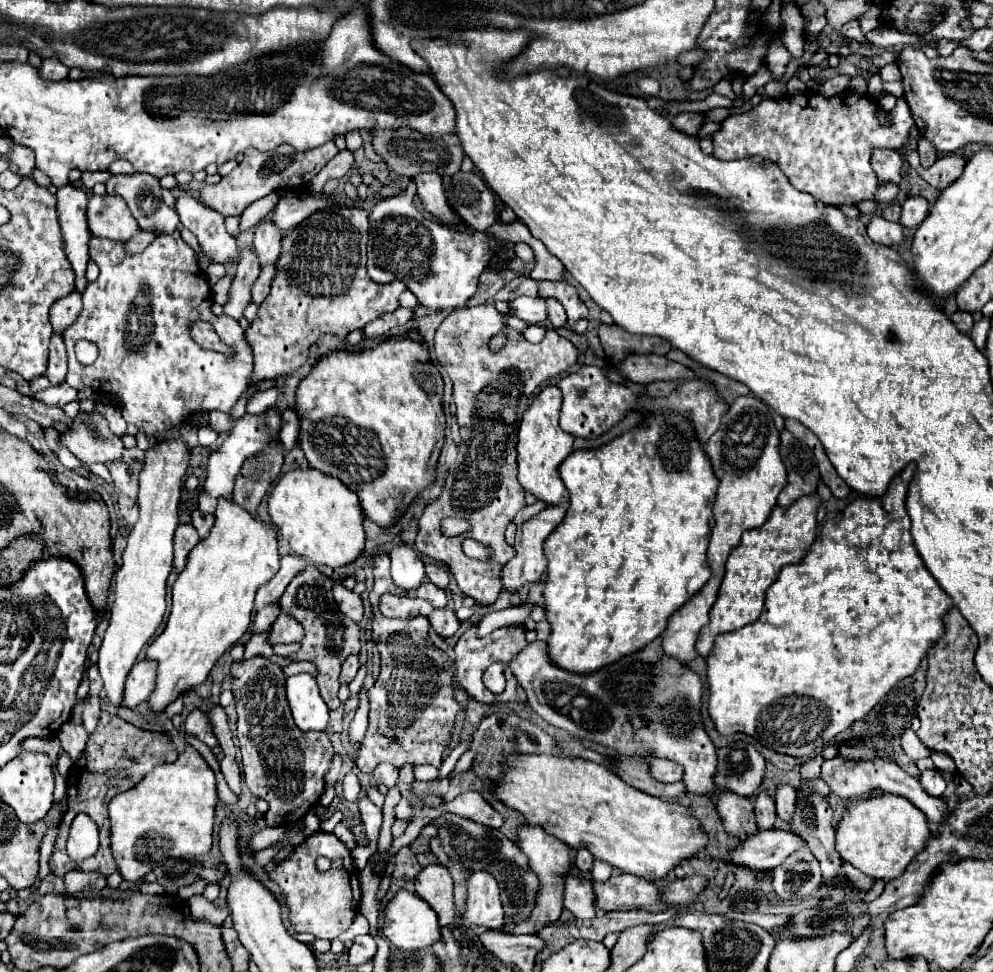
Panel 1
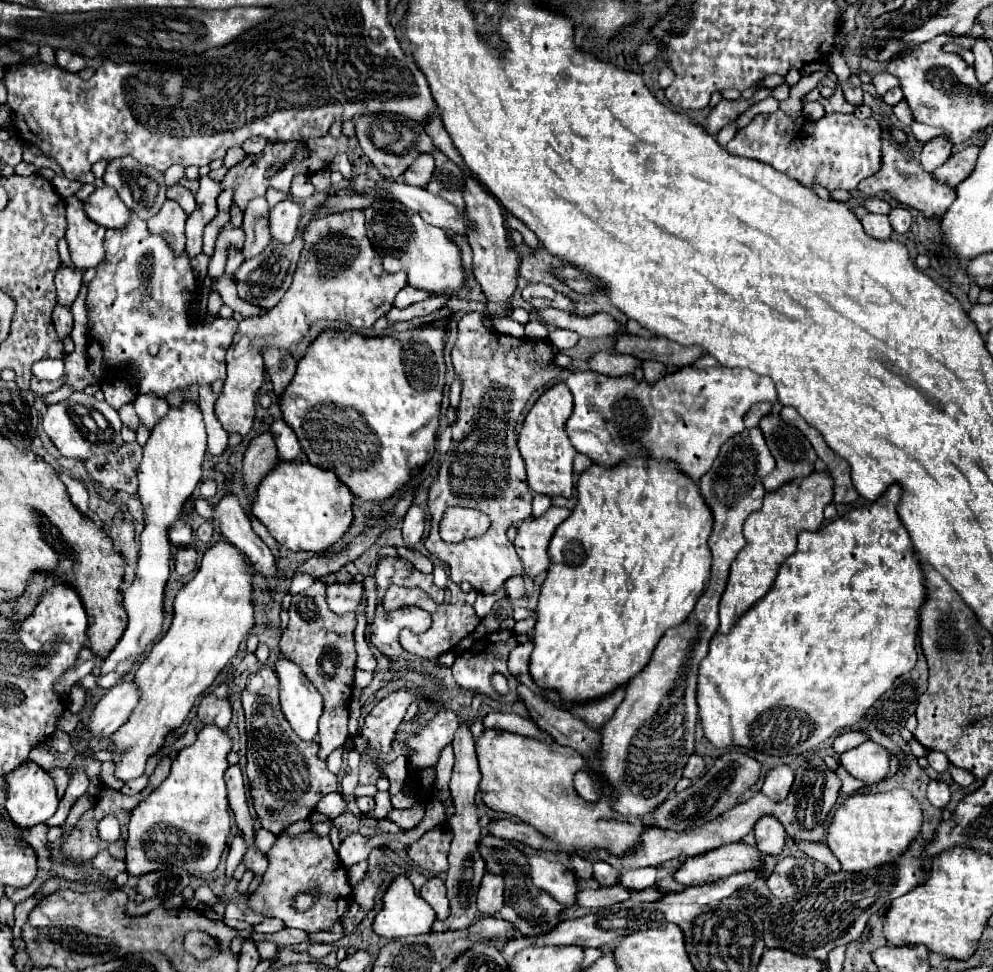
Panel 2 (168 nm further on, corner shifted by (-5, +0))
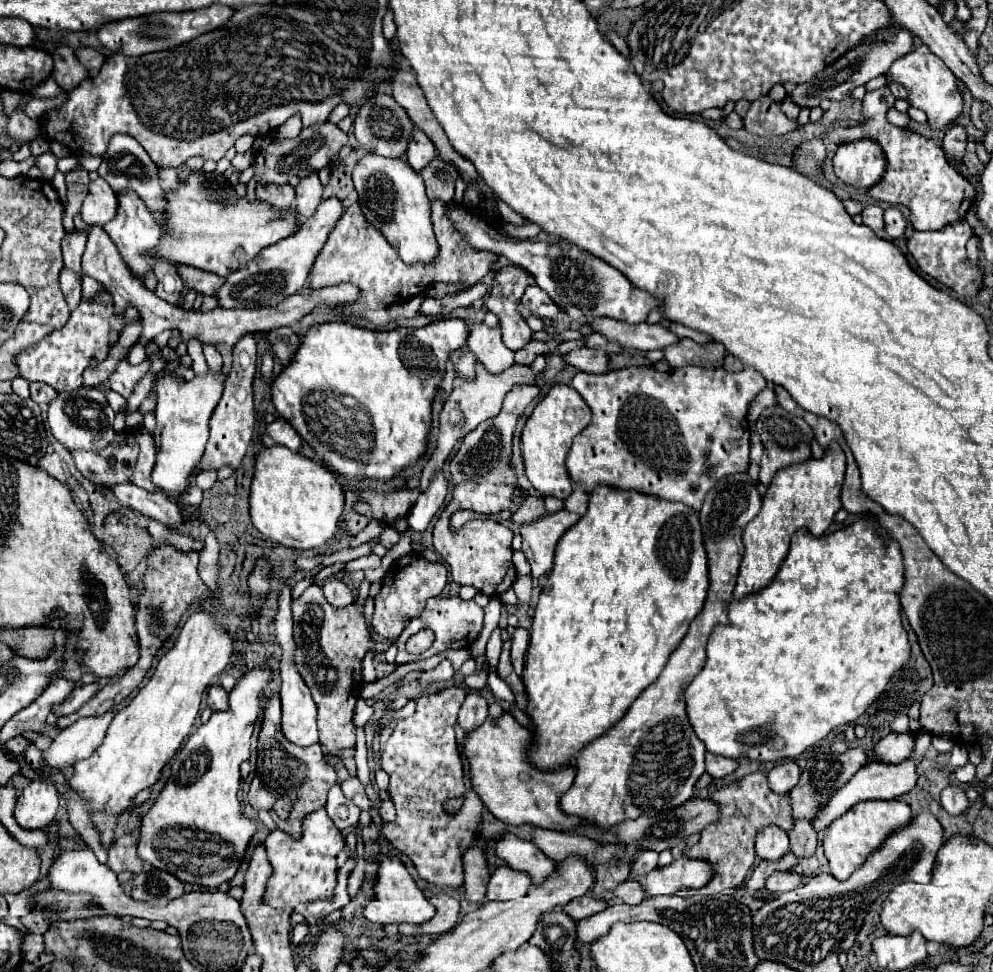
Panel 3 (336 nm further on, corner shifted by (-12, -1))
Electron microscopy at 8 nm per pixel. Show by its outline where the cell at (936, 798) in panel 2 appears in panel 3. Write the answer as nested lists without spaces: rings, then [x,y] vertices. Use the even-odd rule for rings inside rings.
[[[949,785],[941,791],[941,807],[949,813],[949,815],[961,815],[967,811],[969,801],[965,797],[965,791],[957,785]]]

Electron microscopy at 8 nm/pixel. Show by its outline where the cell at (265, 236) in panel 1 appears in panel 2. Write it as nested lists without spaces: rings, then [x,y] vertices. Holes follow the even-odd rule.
[[[286,196],[282,202],[278,202],[270,212],[272,238],[280,242],[290,242],[298,232],[300,214],[300,204],[292,196]]]

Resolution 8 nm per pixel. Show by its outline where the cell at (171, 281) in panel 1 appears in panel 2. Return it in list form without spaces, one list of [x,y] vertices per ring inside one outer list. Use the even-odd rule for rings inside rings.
[[[130,216],[128,224],[116,230],[106,230],[106,260],[98,266],[96,278],[88,288],[88,366],[90,372],[102,376],[106,370],[126,368],[132,360],[138,362],[138,372],[142,378],[140,392],[154,392],[166,396],[172,390],[186,390],[192,384],[214,384],[226,376],[226,342],[234,336],[238,322],[234,318],[218,318],[214,322],[194,320],[190,316],[192,302],[198,296],[198,282],[192,274],[190,260],[186,254],[174,256],[172,248],[164,242],[162,236],[152,234],[144,220]],[[158,344],[160,352],[156,356],[148,354],[148,346]]]

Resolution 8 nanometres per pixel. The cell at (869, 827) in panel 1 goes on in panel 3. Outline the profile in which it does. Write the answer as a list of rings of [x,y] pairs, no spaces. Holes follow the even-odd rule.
[[[891,799],[891,801],[861,801],[853,805],[843,817],[835,819],[825,837],[823,837],[823,847],[825,847],[825,857],[829,859],[831,875],[837,877],[839,881],[847,879],[855,869],[859,869],[867,857],[877,851],[883,841],[895,833],[897,829],[903,829],[913,821],[911,807],[905,801]]]

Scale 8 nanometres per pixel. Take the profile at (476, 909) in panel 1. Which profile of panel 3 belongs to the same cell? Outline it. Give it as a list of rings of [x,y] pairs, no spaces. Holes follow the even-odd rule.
[[[507,865],[497,867],[487,885],[487,901],[511,901],[523,897],[531,887],[531,879],[525,873],[519,873]]]

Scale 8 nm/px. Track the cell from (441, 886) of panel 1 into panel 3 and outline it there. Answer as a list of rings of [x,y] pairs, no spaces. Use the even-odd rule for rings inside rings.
[[[445,893],[433,895],[429,899],[431,905],[435,905],[437,915],[423,923],[421,927],[399,927],[399,931],[407,937],[417,937],[417,935],[443,935],[451,931],[457,925],[457,915],[459,915],[459,901],[455,897],[449,897]]]

